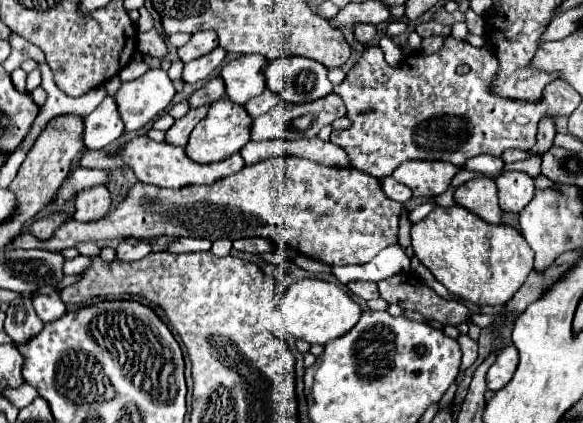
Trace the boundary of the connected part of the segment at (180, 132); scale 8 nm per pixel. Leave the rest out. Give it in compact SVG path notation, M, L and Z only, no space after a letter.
M205 104L201 108L189 110L189 114L185 114L181 120L175 120L175 124L167 130L167 138L165 140L171 142L171 144L177 144L177 146L185 146L191 130L195 128L197 122L201 122L205 118L207 110L209 110L209 106Z

